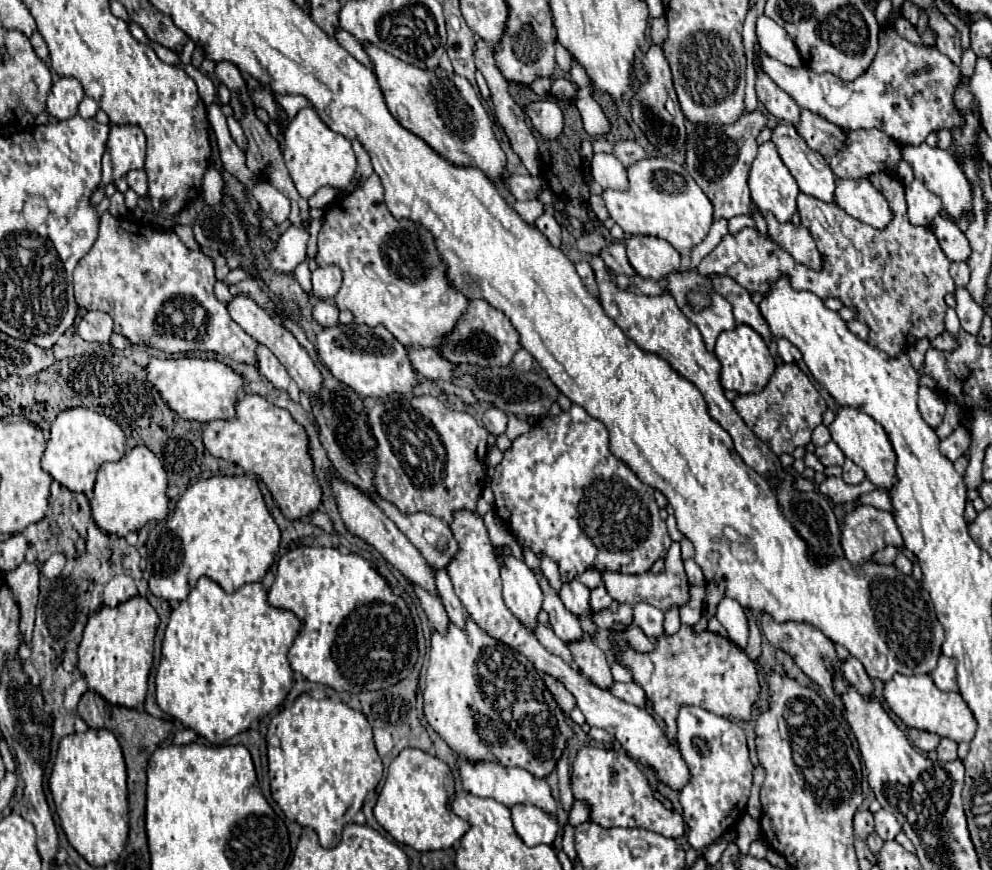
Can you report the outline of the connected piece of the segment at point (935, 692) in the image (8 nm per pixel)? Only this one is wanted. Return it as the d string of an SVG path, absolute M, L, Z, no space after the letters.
M894 674L884 684L884 698L890 710L908 726L916 730L934 732L940 738L952 738L954 742L970 742L976 732L976 720L958 692L942 692L934 686L930 676L904 676Z

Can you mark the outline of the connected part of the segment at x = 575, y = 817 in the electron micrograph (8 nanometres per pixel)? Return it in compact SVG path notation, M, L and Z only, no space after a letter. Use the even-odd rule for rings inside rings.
M574 800L574 808L572 808L572 812L568 814L568 824L570 826L578 826L578 824L582 824L582 822L586 822L588 820L588 808L586 808L586 804L584 802L580 802L580 800Z

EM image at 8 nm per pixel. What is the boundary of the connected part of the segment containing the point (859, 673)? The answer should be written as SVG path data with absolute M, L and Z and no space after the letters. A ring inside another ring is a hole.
M850 656L846 662L842 662L842 670L844 670L844 678L858 690L858 694L862 694L864 698L872 698L874 686L870 682L864 666L854 656Z

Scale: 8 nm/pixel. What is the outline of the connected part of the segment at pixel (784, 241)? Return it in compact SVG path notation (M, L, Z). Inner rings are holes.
M766 212L764 218L768 224L768 236L780 248L784 248L796 262L810 266L812 270L822 270L822 254L818 254L810 230L806 230L804 226L794 226L792 222L780 224L770 212Z

